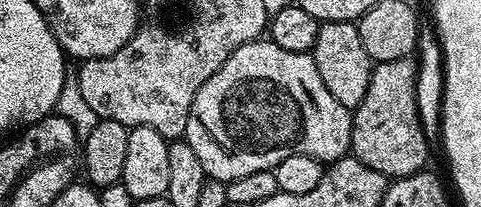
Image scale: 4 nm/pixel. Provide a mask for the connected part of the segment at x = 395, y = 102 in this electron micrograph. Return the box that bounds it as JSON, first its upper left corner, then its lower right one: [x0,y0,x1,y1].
[351,59,427,178]

